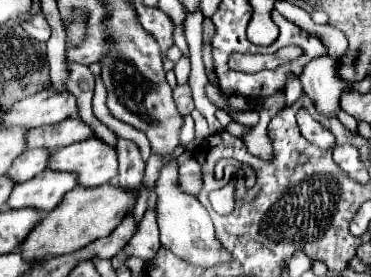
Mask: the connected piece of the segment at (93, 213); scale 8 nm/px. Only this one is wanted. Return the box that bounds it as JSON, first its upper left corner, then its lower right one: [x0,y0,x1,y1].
[20,185,136,261]

